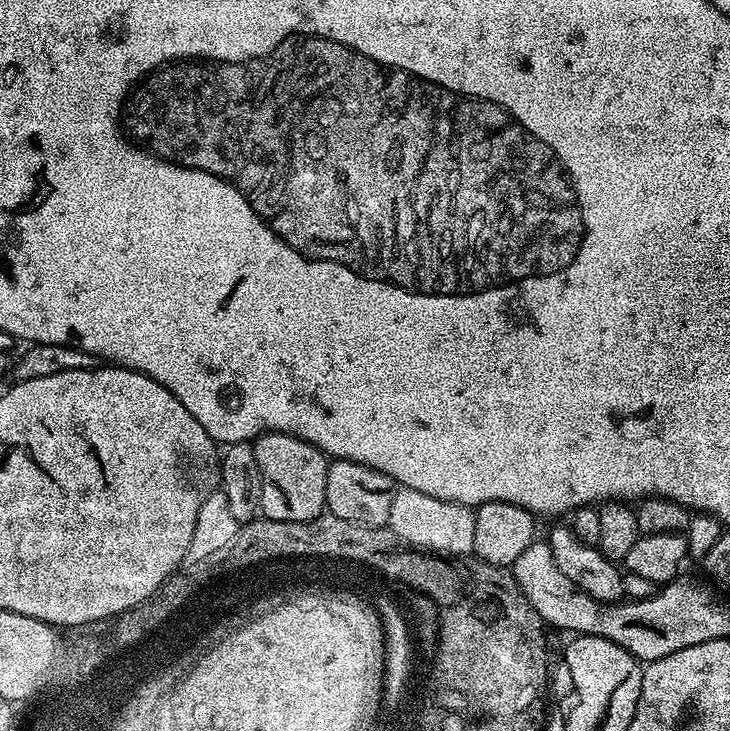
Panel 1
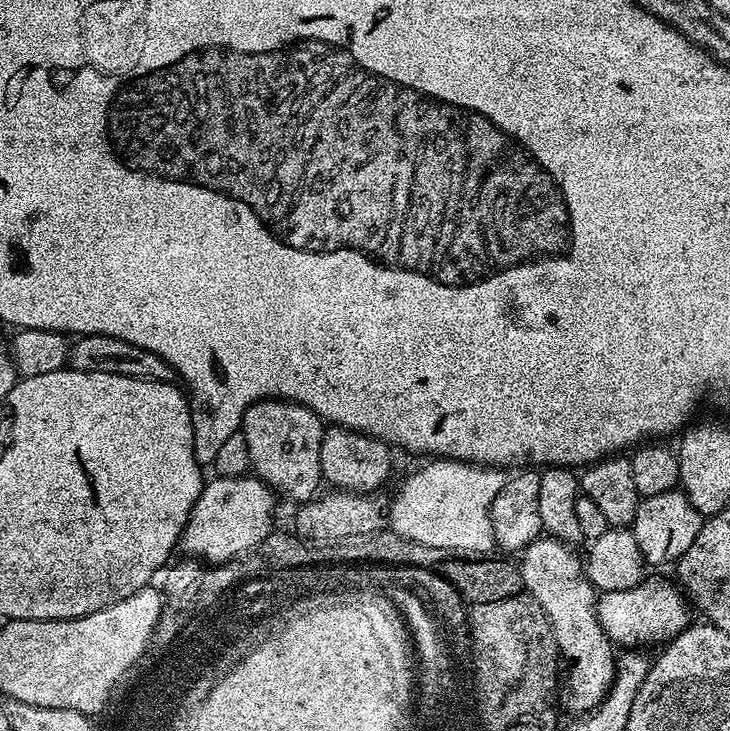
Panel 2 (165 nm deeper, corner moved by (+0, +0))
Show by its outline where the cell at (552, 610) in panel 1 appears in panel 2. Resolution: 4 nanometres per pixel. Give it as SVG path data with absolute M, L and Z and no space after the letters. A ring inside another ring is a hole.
M618 590L618 593L620 596L610 596L607 592L600 592L596 601L596 617L613 645L623 646L628 650L635 649L637 646L644 646L640 644L660 646L673 640L679 632L689 627L688 612L690 613L690 608L683 595L678 600L652 600L652 596L628 596L628 590Z

